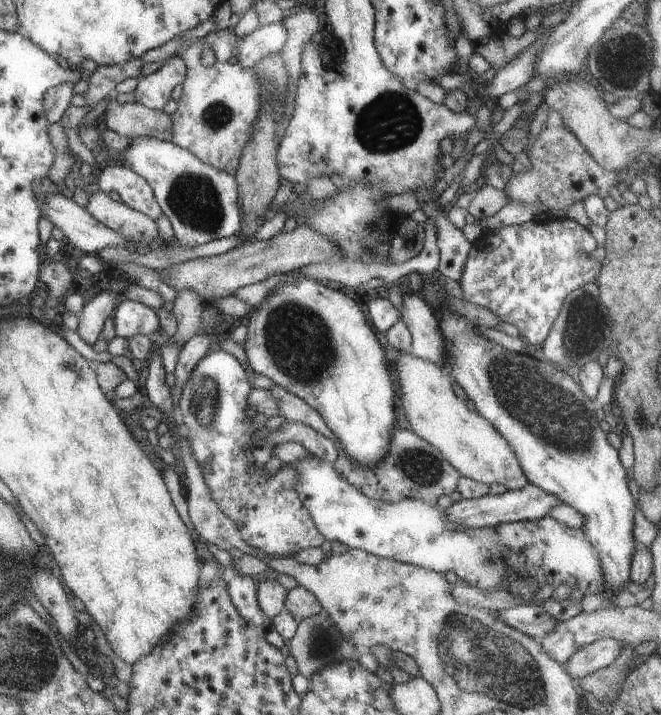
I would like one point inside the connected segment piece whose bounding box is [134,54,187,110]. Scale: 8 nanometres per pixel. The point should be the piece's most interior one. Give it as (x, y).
(153, 90)

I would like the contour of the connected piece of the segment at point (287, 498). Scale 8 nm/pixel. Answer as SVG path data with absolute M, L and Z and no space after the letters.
M215 347L191 372L190 378L184 383L183 392L178 405L183 416L184 433L189 440L195 461L209 486L211 497L222 511L238 527L239 533L252 549L258 549L268 557L292 557L301 550L320 547L325 541L324 535L318 530L309 510L301 501L295 483L297 470L294 465L282 465L276 474L270 476L264 472L264 466L255 467L248 460L244 446L252 436L252 420L246 416L248 395L252 390L242 361L229 352Z

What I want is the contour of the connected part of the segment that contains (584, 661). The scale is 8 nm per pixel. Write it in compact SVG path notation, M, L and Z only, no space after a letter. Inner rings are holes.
M620 635L601 638L580 647L563 664L564 668L574 680L583 679L593 672L609 667L616 660L623 646L624 640L620 642Z

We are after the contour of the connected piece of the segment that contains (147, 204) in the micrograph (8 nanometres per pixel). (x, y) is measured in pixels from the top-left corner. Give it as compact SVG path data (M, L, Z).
M126 164L103 166L97 185L97 190L105 193L118 192L122 203L142 212L152 220L156 221L163 215L152 187Z

